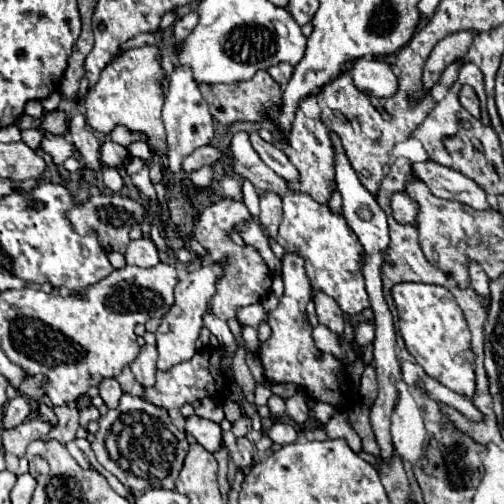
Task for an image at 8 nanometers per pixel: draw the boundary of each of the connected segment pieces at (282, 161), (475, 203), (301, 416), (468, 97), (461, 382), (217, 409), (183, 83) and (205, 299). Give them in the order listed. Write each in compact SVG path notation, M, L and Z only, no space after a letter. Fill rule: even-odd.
M251 132L251 134L249 134L249 140L251 140L251 146L255 148L255 152L259 154L259 158L261 158L275 174L279 174L281 178L285 178L285 180L289 180L289 182L299 180L297 168L289 162L289 158L287 158L279 148L275 148L275 146L269 144L269 142L265 142L257 132Z
M417 162L411 166L413 168L413 176L421 182L427 184L427 188L439 196L439 198L447 198L447 200L457 200L463 202L471 208L477 210L487 210L489 204L485 200L485 192L483 188L479 188L473 180L467 180L467 176L441 166L437 162Z
M295 394L287 400L287 416L295 422L295 424L307 424L309 418L309 408L307 408L307 398L303 394Z
M461 86L459 102L467 112L471 112L475 118L479 118L479 98L471 86Z
M401 282L391 288L391 298L399 312L399 332L409 354L425 368L427 376L439 380L453 392L471 398L475 392L475 356L471 352L471 334L467 332L463 312L459 312L449 288Z
M207 402L207 404L201 404L197 410L195 410L195 414L199 416L199 418L207 418L207 420L211 420L211 422L221 422L225 416L223 416L223 410L221 410L221 406L217 406L215 402Z
M175 70L169 80L169 88L165 94L163 104L163 122L167 130L167 144L169 144L169 170L179 172L179 160L187 156L187 152L193 152L199 146L205 146L213 140L213 118L207 108L207 102L203 100L199 86L195 80L191 80L191 72L187 70Z
M217 262L201 266L189 273L181 267L176 267L176 270L178 282L175 286L175 304L165 314L159 330L155 332L159 348L159 360L157 360L159 370L167 370L179 362L187 362L197 352L195 340L199 338L199 330L203 328L203 314L209 310L211 298L215 296L215 282L223 276L223 264Z

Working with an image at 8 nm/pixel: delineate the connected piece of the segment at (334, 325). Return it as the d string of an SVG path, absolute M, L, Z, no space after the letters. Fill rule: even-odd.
M319 292L315 296L315 308L317 308L319 324L327 326L331 332L341 336L343 334L343 312L335 304L335 300L331 300L329 296L323 296L323 292Z

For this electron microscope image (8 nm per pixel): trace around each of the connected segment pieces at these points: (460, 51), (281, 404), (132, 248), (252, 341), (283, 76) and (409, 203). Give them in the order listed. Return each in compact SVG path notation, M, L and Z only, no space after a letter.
M461 30L461 32L453 32L449 36L445 36L443 40L439 40L435 44L435 48L433 48L433 52L427 58L425 68L423 68L423 90L433 88L439 82L441 72L453 60L459 60L467 54L469 46L473 44L473 38L475 38L475 32Z
M271 396L269 398L269 410L271 410L271 420L277 420L281 416L285 416L285 400L279 396Z
M149 238L133 240L125 252L125 260L127 260L127 264L135 264L141 268L155 266L157 264L157 248L155 248L153 240L149 240Z
M245 326L245 328L243 328L243 340L245 340L245 346L249 348L249 352L257 354L257 350L259 350L259 346L261 346L261 342L259 342L259 338L257 338L257 330L251 328L251 326Z
M277 64L277 66L271 66L267 72L271 74L271 78L273 78L279 86L285 86L285 84L291 80L293 66L291 66L291 64Z
M405 192L393 194L391 208L393 208L393 218L399 224L413 224L419 212L419 204L415 204L415 200L411 200Z

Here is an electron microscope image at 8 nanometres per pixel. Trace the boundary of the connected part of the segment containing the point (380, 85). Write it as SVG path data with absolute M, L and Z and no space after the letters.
M355 60L351 62L351 76L355 86L369 94L369 96L377 96L377 98L389 98L397 92L397 74L393 70L393 66L385 60Z

